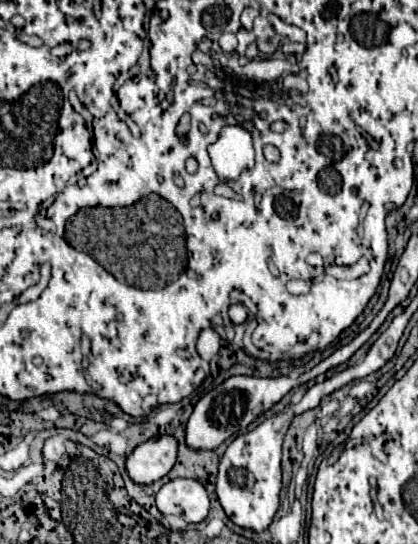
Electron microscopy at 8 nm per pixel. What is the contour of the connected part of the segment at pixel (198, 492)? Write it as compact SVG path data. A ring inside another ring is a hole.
M171 479L155 499L163 515L181 515L187 523L201 523L209 513L209 495L197 479Z

